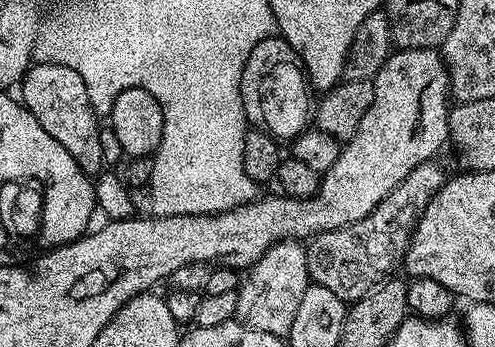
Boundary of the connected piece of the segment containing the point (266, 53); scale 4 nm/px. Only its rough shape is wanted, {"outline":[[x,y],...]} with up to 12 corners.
{"outline":[[281,35],[248,54],[246,123],[279,142],[312,120],[312,89]]}

